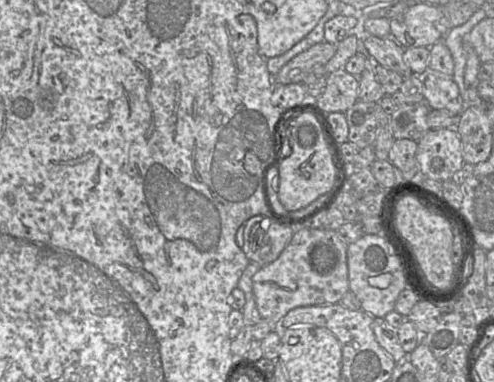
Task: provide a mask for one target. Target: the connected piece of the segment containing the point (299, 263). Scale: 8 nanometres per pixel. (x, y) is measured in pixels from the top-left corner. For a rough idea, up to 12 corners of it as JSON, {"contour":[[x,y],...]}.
{"contour":[[300,228],[253,276],[262,319],[339,303],[348,245],[337,231]]}

